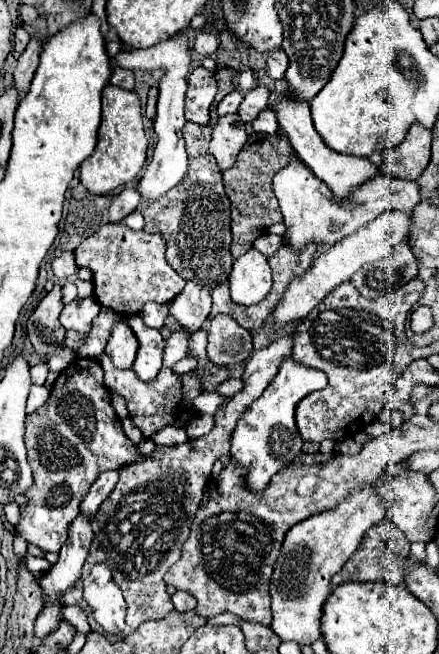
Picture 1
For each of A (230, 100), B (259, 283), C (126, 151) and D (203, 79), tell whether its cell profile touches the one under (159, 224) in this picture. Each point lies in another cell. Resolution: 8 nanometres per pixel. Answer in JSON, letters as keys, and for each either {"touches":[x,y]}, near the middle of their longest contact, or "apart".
{"A":{"touches":[221,100]},"B":{"touches":[230,270]},"C":"apart","D":{"touches":[210,106]}}

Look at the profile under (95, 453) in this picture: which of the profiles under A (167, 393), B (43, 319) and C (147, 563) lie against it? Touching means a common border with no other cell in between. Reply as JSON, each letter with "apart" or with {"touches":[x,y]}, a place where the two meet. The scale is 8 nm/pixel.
{"A":{"touches":[102,376]},"B":{"touches":[68,366]},"C":{"touches":[133,462]}}

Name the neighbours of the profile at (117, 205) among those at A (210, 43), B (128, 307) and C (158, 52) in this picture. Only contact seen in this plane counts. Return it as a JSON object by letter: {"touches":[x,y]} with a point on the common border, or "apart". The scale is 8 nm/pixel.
{"A":"apart","B":{"touches":[115,223]},"C":{"touches":[139,192]}}

